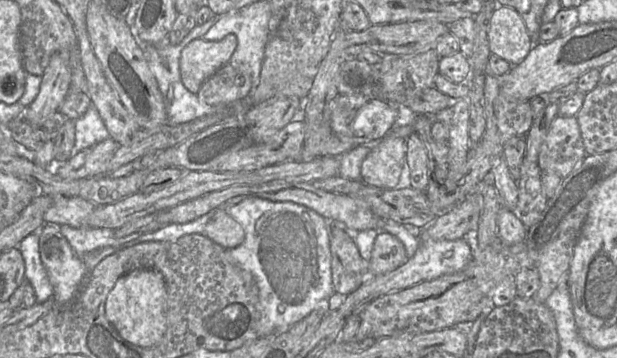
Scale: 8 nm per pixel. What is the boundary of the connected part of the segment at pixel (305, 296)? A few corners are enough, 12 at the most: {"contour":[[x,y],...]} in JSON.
{"contour":[[248,197],[223,210],[254,277],[258,332],[287,331],[334,292],[326,218]]}

